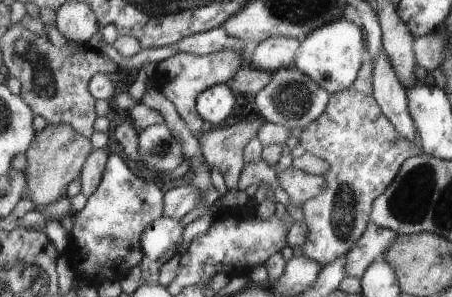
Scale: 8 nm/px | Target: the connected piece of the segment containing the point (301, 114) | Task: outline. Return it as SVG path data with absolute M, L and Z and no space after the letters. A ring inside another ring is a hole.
M285 69L272 73L270 83L255 97L258 116L267 122L289 130L310 125L327 108L330 94L299 69Z

